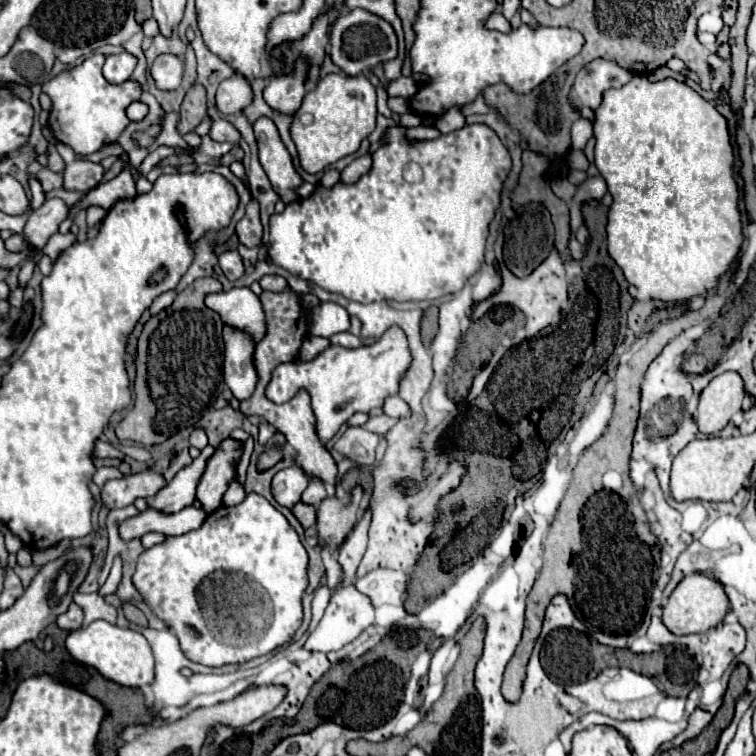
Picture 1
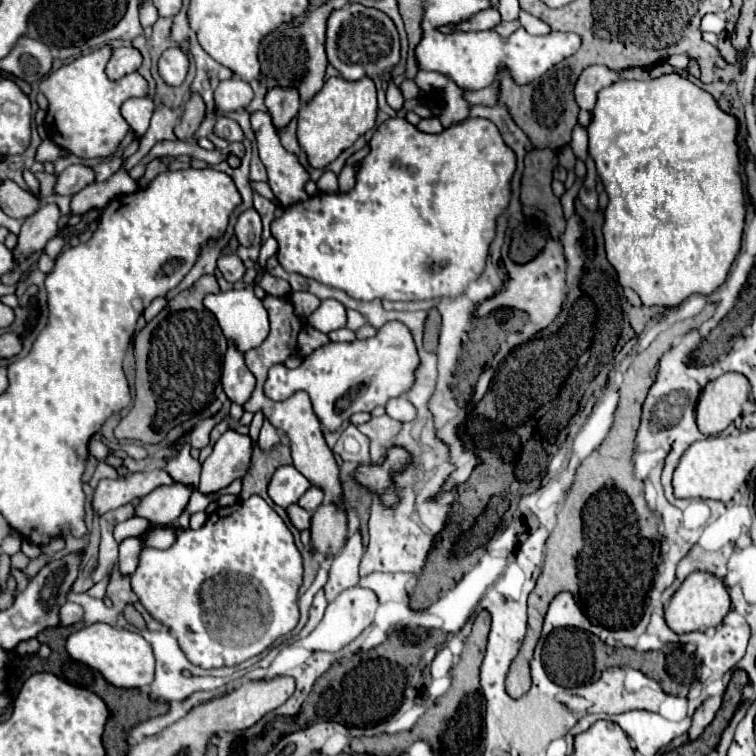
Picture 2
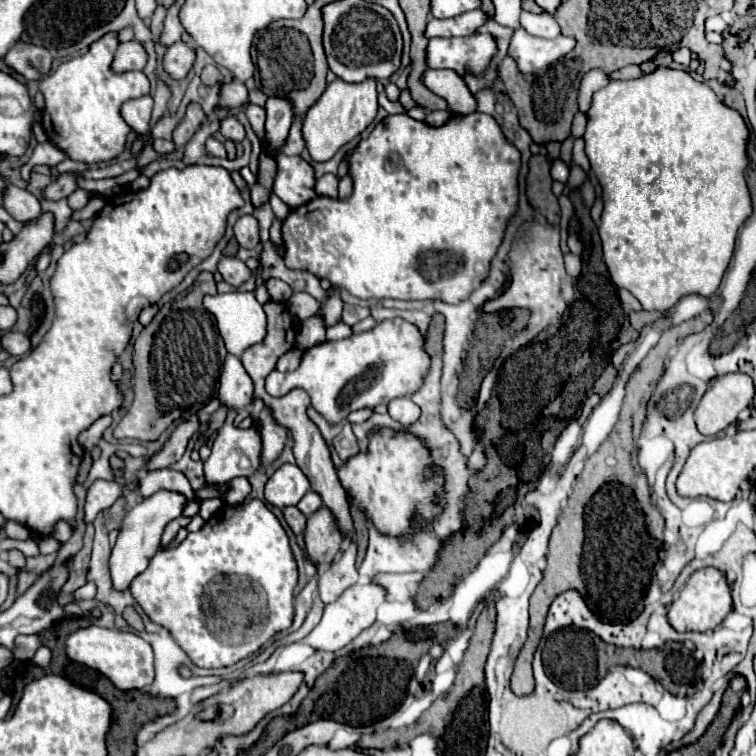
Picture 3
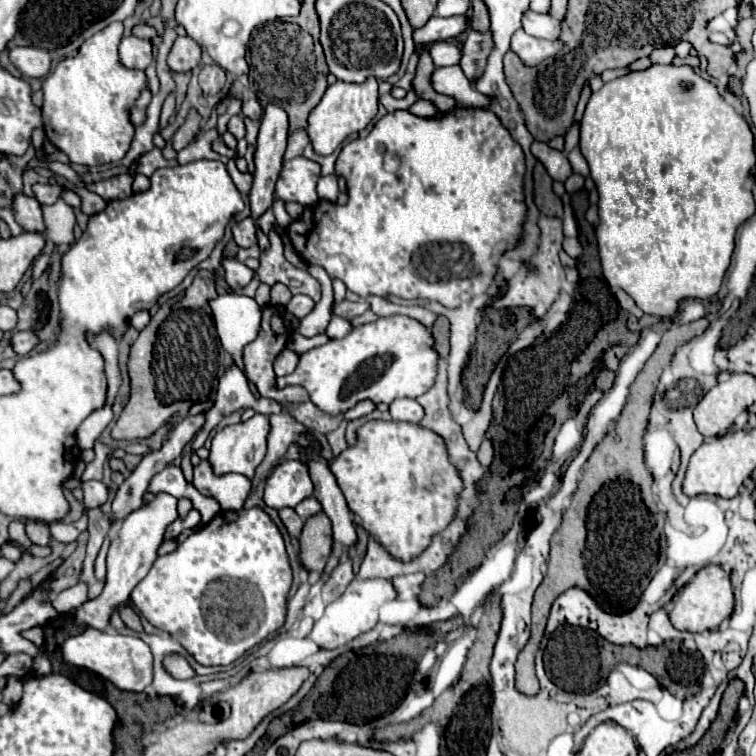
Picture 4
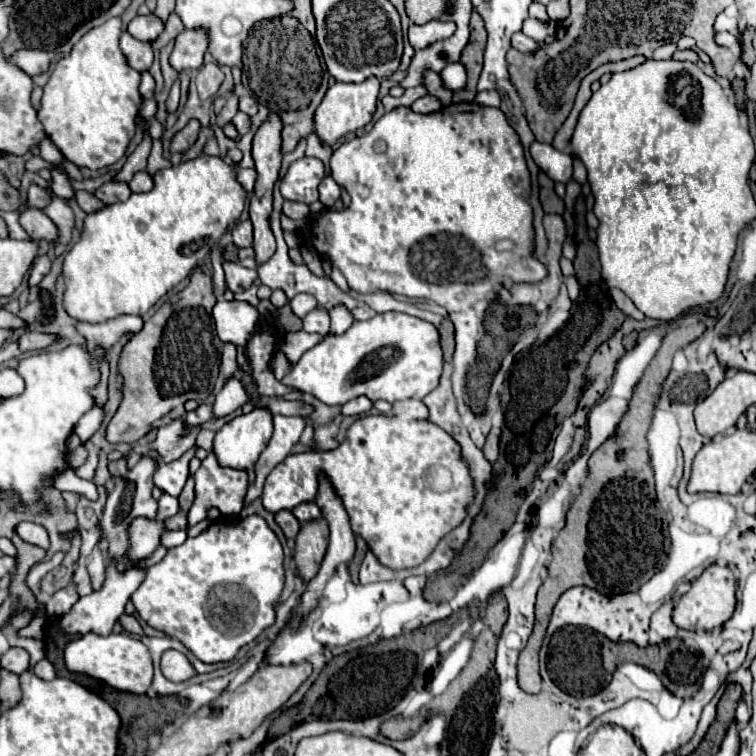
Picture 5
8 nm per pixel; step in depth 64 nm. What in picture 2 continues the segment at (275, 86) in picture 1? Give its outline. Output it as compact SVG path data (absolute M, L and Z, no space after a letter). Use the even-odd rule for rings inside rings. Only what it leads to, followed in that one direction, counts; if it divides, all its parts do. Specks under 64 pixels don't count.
M272 88L266 94L266 108L268 108L268 114L272 116L272 124L276 124L276 130L282 130L300 110L298 92L284 90L284 88Z

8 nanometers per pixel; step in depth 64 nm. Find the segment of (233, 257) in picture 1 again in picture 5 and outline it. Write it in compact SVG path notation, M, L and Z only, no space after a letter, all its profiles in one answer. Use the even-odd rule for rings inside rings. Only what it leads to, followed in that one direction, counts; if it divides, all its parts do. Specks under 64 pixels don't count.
M224 262L224 272L226 272L226 286L232 292L244 292L252 286L252 282L258 278L256 270L248 270L240 266L238 262Z

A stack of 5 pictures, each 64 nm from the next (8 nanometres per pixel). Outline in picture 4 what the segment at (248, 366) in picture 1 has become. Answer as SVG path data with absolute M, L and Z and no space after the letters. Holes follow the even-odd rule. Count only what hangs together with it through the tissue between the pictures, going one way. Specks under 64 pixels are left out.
M232 364L226 370L226 374L220 378L214 406L206 412L206 424L196 434L195 440L191 444L192 452L196 452L196 450L204 446L206 438L208 438L208 432L214 430L216 424L224 416L228 416L228 414L232 414L236 410L242 410L242 408L250 408L250 404L252 404L254 398L256 396L250 392L246 376L238 370L236 364Z

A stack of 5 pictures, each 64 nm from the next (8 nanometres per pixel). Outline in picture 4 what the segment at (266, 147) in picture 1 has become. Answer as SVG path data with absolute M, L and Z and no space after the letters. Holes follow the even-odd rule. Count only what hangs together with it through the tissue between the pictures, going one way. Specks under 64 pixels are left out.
M254 96L242 100L242 114L248 118L260 118L262 116L262 108ZM304 156L284 162L276 182L276 196L284 202L298 202L304 206L318 204L316 182L320 178L320 164Z

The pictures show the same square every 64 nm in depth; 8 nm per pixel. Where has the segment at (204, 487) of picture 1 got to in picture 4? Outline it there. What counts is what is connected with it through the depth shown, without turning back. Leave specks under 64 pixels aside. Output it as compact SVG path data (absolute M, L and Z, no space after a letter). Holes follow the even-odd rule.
M254 414L246 422L224 426L222 432L216 432L216 436L212 438L210 462L212 462L214 472L216 474L238 472L252 480L255 476L256 466L262 462L262 458L266 454L268 434L270 434L270 422L268 422L268 416L264 416L264 414Z

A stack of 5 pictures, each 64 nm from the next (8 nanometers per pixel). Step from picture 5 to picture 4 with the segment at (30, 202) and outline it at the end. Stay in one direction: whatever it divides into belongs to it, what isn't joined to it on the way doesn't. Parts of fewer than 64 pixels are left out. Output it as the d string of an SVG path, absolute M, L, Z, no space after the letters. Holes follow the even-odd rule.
M34 184L32 186L34 190L34 198L40 202L40 204L54 204L58 198L60 198L60 192L62 192L62 186L60 184Z

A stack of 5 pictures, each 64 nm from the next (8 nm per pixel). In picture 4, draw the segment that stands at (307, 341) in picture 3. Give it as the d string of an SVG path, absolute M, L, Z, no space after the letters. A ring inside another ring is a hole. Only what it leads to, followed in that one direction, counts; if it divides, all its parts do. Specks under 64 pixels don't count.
M310 264L308 272L322 284L322 300L320 300L320 304L314 306L314 310L308 316L304 316L300 320L298 332L304 336L314 336L314 334L324 332L328 322L330 322L330 316L332 316L330 308L334 302L334 292L332 292L332 278L328 276L328 272L324 272L324 268Z

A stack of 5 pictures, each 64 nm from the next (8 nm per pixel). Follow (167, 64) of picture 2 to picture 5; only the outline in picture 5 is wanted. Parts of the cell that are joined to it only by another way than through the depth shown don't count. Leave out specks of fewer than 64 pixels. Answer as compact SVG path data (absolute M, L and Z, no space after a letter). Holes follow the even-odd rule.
M186 28L176 36L170 64L178 72L188 68L196 70L202 66L202 58L206 50L208 50L208 32L204 32L204 28L194 28L194 30Z

